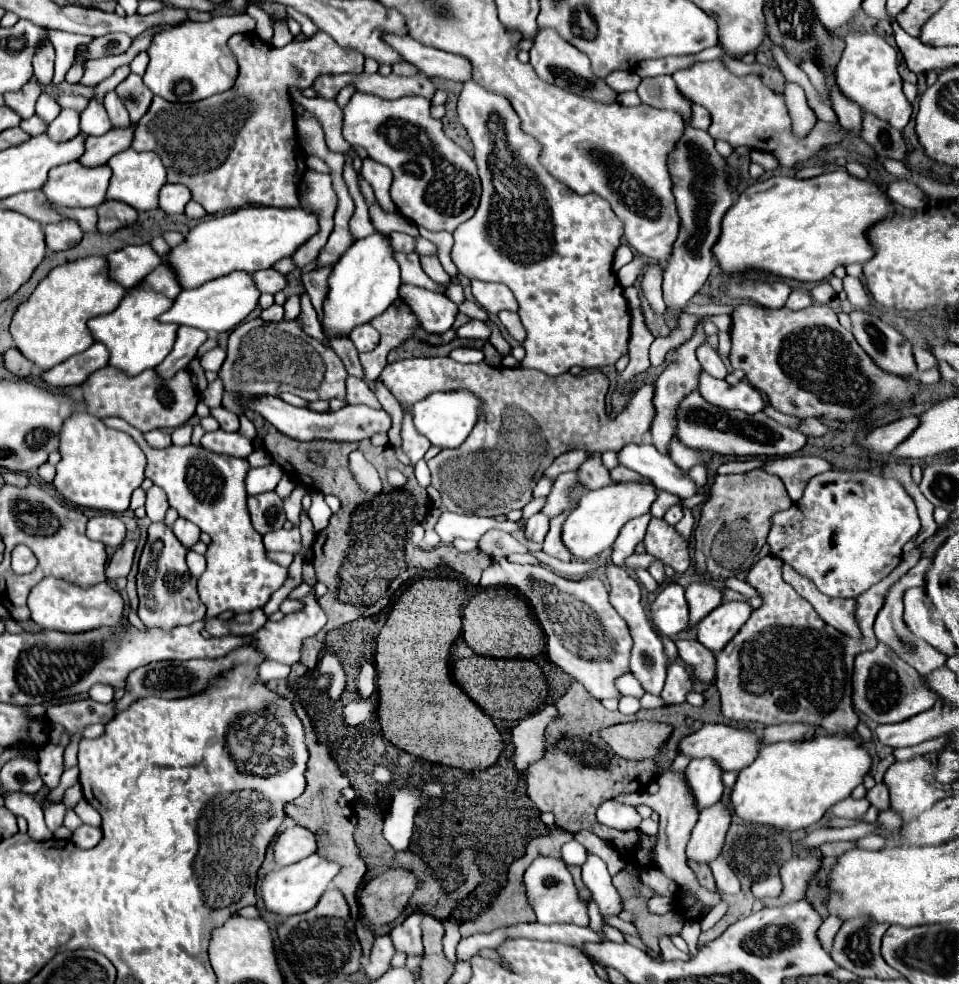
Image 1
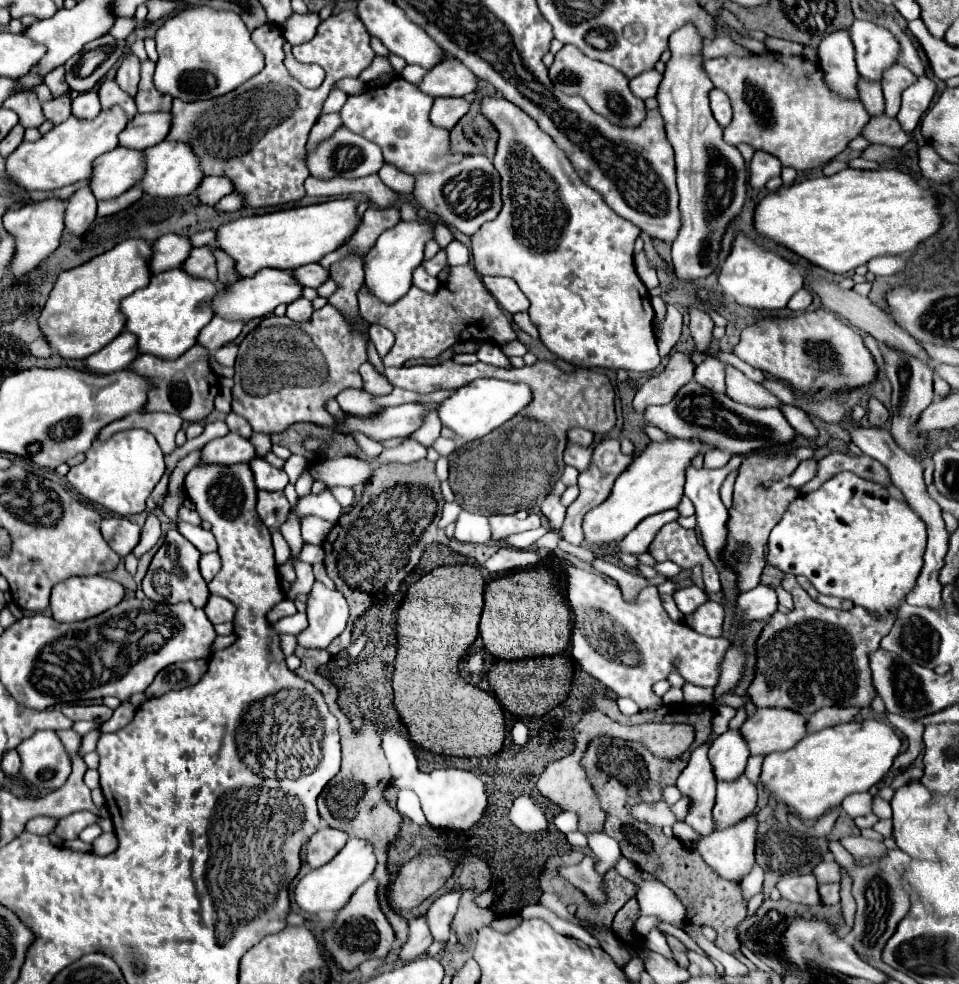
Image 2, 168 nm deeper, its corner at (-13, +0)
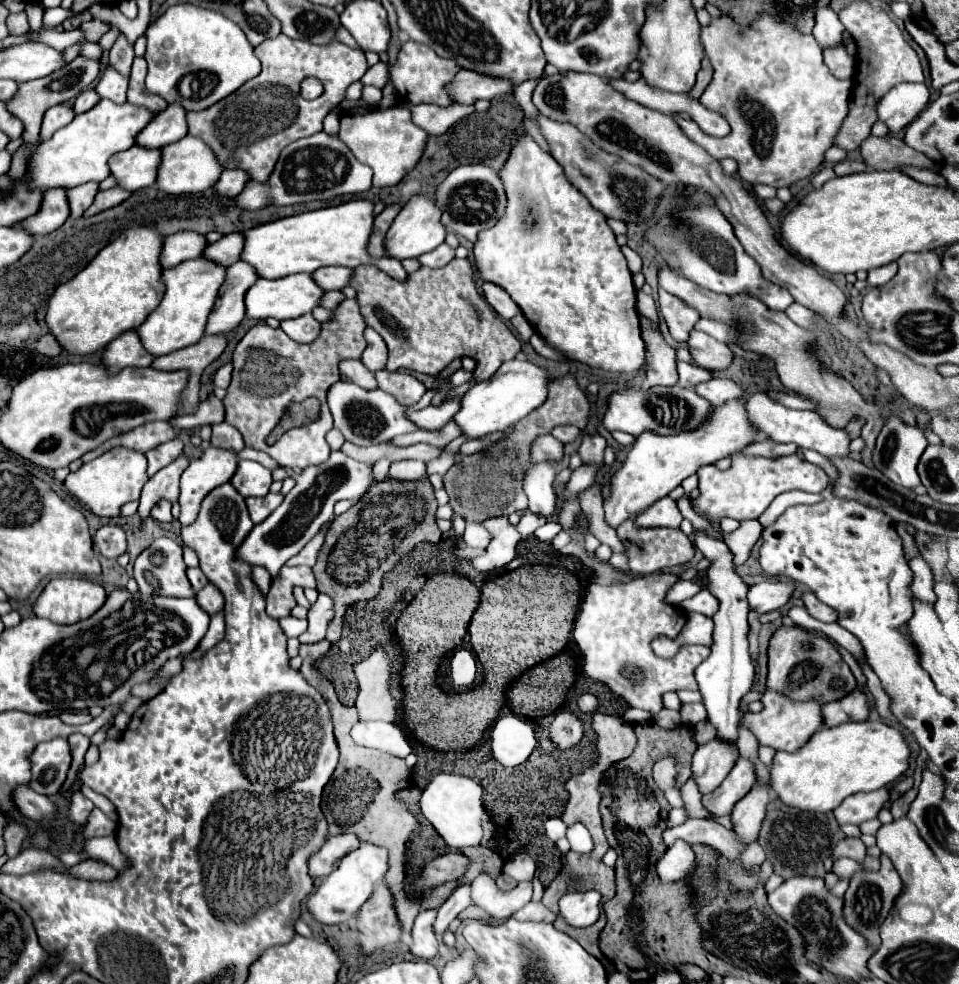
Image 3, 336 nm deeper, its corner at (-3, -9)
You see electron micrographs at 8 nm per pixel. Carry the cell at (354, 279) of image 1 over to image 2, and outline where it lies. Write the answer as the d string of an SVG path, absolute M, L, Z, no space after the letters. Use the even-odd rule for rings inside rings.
M400 220L396 226L384 230L376 242L376 246L368 252L364 262L364 286L378 296L386 304L394 304L400 300L412 286L412 272L424 260L424 246L434 238L434 224L418 222L418 220Z

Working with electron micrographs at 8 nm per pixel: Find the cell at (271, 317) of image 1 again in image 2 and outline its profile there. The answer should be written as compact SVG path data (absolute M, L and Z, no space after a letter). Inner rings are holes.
M302 298L302 300L296 300L296 302L292 302L288 306L286 316L292 318L292 320L296 320L296 322L308 322L312 318L312 312L314 312L312 302L306 300L306 298Z

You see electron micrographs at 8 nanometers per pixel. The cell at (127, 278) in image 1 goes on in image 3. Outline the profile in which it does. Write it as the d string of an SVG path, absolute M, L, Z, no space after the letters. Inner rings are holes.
M174 233L164 239L162 253L160 253L160 265L162 269L166 267L176 267L188 259L200 257L202 249L206 247L204 235L198 233Z

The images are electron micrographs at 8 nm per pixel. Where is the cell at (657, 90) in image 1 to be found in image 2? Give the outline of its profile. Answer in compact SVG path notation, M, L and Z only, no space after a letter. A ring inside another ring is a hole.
M684 24L678 28L668 42L668 48L672 52L672 58L666 62L664 80L658 90L658 102L660 102L660 114L664 118L666 136L676 152L676 182L680 192L680 232L676 240L672 242L672 262L678 278L684 280L696 280L706 278L714 272L718 264L718 252L720 252L720 238L728 226L728 222L740 212L746 196L746 164L738 152L738 148L726 144L722 140L722 128L716 124L710 104L708 104L708 92L712 90L712 82L708 74L704 72L702 64L702 38L698 36L698 30L694 24Z

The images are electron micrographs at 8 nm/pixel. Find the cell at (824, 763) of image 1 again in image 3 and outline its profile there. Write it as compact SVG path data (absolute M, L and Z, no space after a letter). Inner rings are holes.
M842 723L832 729L818 729L796 753L778 751L770 769L770 787L778 799L800 811L828 813L848 795L876 791L896 781L908 769L908 743L902 733L884 723Z

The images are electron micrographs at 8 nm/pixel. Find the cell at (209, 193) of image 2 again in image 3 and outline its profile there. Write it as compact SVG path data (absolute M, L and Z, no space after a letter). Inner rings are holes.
M226 169L226 171L222 171L214 189L218 191L218 195L236 197L244 189L246 183L248 183L246 173L240 173L240 169Z

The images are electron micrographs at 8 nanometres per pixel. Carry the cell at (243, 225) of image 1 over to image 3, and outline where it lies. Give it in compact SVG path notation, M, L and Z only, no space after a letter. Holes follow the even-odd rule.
M364 199L340 203L336 207L324 207L318 211L306 211L300 215L284 217L278 221L270 221L266 225L252 227L244 231L244 249L240 259L254 267L258 277L278 279L294 273L314 273L314 269L326 265L342 265L342 267L358 267L358 265L376 265L384 273L388 273L396 281L406 281L408 273L400 261L382 257L370 259L366 253L368 235L372 229L374 205Z

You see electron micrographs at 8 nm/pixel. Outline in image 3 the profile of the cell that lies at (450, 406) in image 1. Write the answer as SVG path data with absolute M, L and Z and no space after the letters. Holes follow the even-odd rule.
M506 361L488 381L476 383L460 399L460 411L452 419L460 427L460 433L470 439L484 439L486 435L506 431L510 425L518 423L530 411L542 405L542 401L546 401L546 381L546 369L530 361Z

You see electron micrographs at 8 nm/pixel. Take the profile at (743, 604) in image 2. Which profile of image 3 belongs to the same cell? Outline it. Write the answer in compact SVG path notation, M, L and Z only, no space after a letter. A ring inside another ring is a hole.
M764 581L758 585L752 585L748 589L748 607L756 613L768 613L774 611L790 599L792 585L788 583L778 583L778 581Z

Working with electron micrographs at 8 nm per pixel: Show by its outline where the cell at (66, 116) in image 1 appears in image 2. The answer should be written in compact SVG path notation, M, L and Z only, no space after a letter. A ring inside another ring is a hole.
M96 90L82 92L78 98L72 100L72 114L74 116L94 118L96 112L100 112L100 100L98 100L98 92Z

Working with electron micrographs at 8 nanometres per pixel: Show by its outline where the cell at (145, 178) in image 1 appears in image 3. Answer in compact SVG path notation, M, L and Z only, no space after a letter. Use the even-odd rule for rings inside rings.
M186 135L184 139L170 143L160 149L162 159L158 165L158 175L156 175L156 187L162 189L168 195L184 195L184 193L200 193L202 189L210 189L214 181L218 181L222 167L218 165L214 153L202 139Z

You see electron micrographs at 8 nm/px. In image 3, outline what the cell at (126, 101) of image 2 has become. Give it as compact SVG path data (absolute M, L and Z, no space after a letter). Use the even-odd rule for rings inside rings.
M110 67L102 73L98 85L94 87L100 99L110 99L116 105L126 103L126 89L128 89L128 79Z

